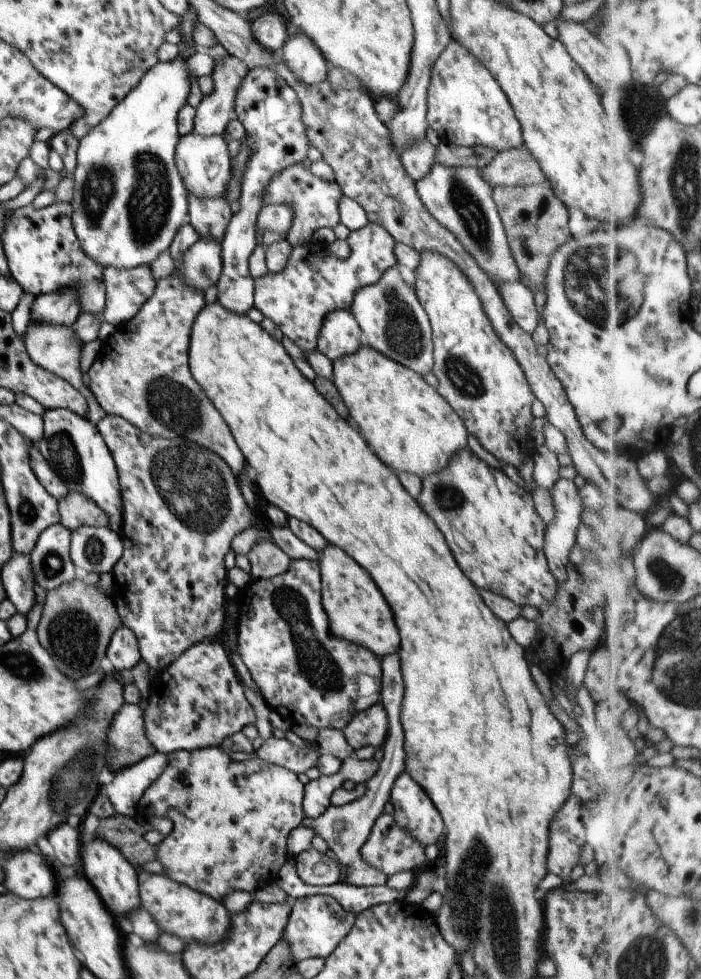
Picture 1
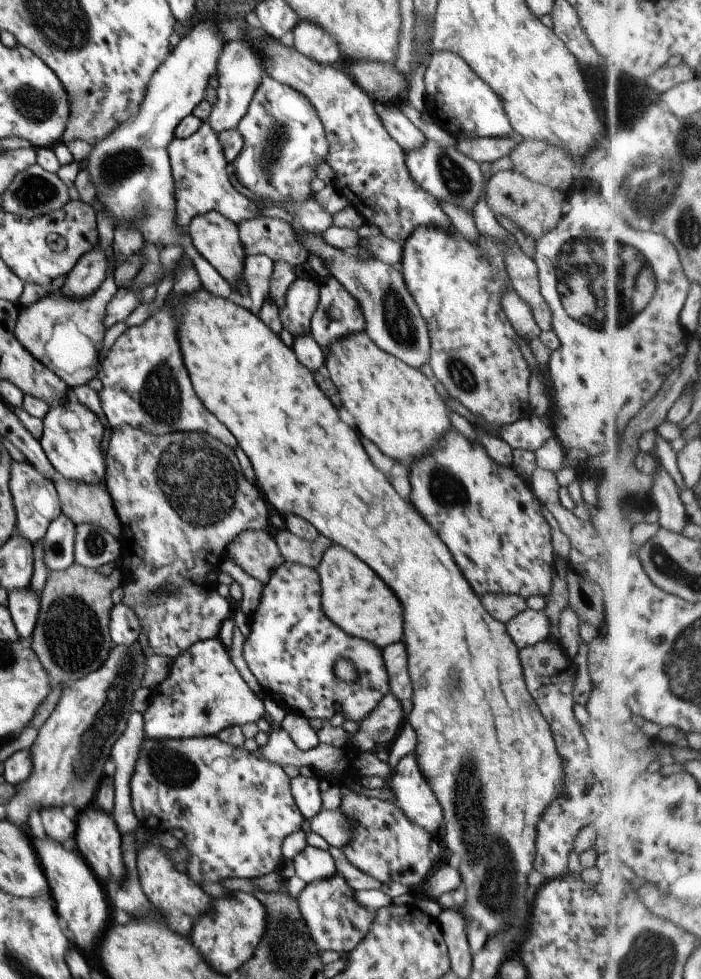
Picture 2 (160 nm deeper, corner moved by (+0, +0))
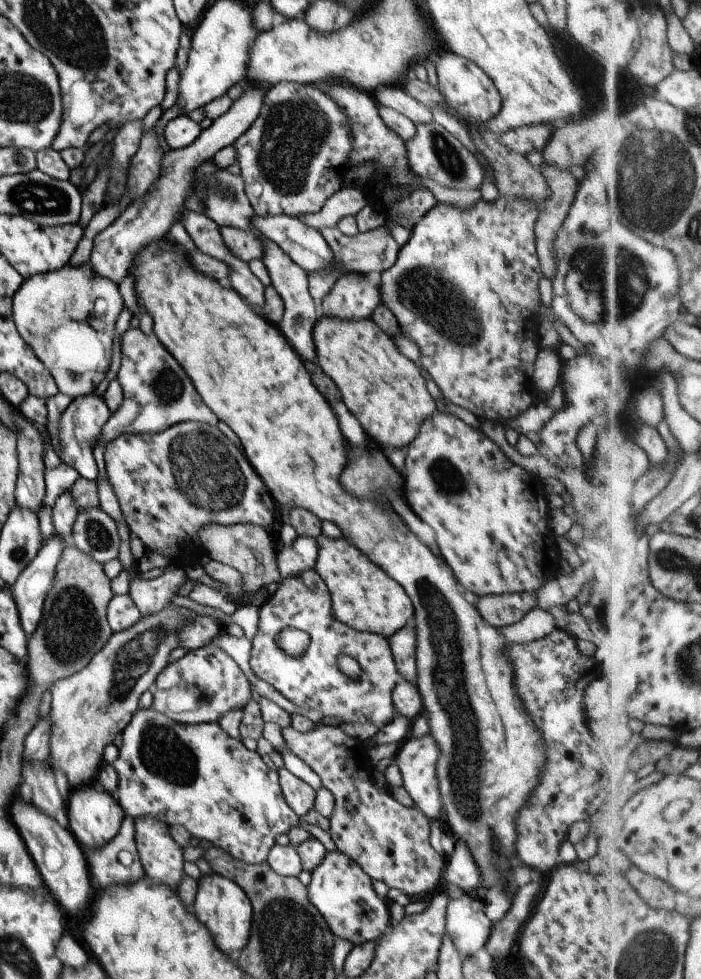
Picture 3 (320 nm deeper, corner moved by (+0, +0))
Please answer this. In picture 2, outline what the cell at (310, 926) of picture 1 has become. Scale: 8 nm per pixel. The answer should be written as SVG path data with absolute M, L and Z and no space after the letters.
M341 873L307 883L296 901L303 922L318 952L333 950L341 956L351 952L370 929L374 912L354 899L354 890L345 883Z

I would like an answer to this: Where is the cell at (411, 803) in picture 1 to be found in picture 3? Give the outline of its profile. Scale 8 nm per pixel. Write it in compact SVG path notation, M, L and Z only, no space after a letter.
M427 733L419 738L407 736L401 742L398 752L394 756L394 763L397 765L403 781L402 787L413 800L413 808L423 813L429 822L438 820L442 808L442 798L438 789L436 777L435 760L439 756L439 750L434 738Z

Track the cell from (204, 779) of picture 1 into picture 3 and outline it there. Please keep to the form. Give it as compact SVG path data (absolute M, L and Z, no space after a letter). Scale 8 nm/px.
M151 707L138 708L118 738L120 739L120 743L118 743L119 752L115 761L112 763L112 767L116 772L115 799L119 803L122 812L129 818L153 816L169 826L184 826L190 836L211 841L213 846L228 852L236 860L243 861L244 864L249 865L259 864L265 861L269 849L274 845L274 836L286 834L287 830L297 825L299 817L291 810L290 806L287 806L278 785L278 774L276 771L267 768L256 751L247 750L241 743L240 738L231 738L228 734L225 734L217 722L182 725L178 722L171 721L170 718L158 713Z

